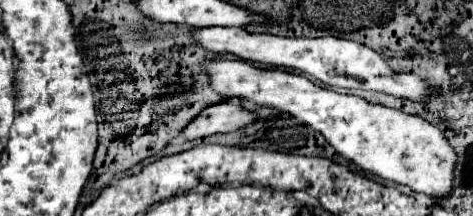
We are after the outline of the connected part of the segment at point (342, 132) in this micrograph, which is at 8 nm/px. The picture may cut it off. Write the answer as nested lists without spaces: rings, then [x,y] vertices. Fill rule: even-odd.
[[[245,60],[205,62],[213,90],[227,98],[251,100],[299,118],[315,128],[335,150],[375,176],[409,186],[433,200],[447,198],[453,192],[453,170],[457,154],[439,128],[419,116],[405,114],[381,104],[371,104],[359,96],[337,94],[313,84],[303,74],[291,74],[277,68],[255,68]]]

